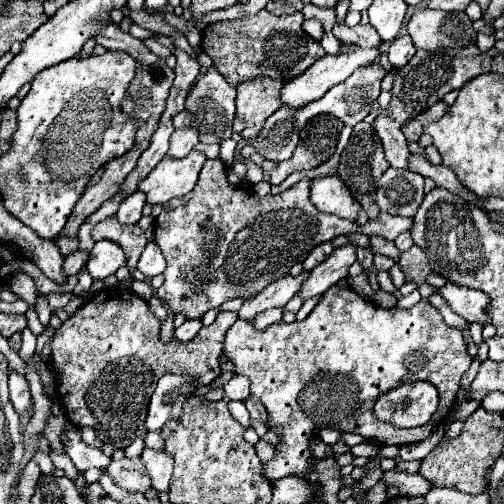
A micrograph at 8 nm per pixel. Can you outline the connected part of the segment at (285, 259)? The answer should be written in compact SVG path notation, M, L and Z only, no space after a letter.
M205 160L193 192L163 204L163 212L155 220L155 244L167 260L165 282L157 290L163 304L173 314L201 318L207 310L231 298L253 296L273 280L287 276L295 262L303 262L315 246L333 240L333 236L361 232L395 240L413 226L413 218L387 212L381 212L377 220L369 220L363 226L333 214L321 214L309 202L309 184L311 180L303 178L277 196L255 198L245 186L229 186L221 160Z

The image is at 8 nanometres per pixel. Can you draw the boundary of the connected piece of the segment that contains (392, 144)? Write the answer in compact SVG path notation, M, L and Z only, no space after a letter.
M381 110L379 116L375 118L375 132L379 134L383 148L385 148L385 158L393 168L409 170L409 142L401 132L401 126L387 114L387 110Z

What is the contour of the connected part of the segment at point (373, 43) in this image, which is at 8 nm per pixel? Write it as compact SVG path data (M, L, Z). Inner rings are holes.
M335 24L333 34L343 44L357 44L361 48L379 48L381 46L381 38L371 24L365 24L365 26L357 24L353 28L349 28L345 24Z

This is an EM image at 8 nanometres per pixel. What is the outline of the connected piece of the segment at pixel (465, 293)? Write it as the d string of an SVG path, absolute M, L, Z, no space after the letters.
M447 282L445 286L439 288L439 296L443 296L443 300L449 304L449 308L455 314L463 316L469 324L471 322L479 322L479 324L491 322L491 318L487 316L487 310L485 310L489 304L489 296L485 292Z

